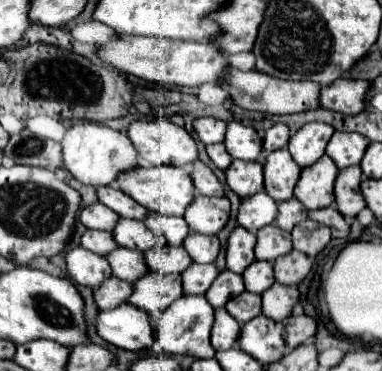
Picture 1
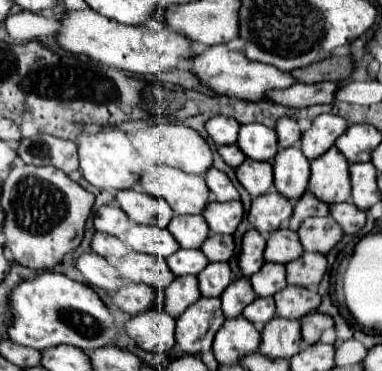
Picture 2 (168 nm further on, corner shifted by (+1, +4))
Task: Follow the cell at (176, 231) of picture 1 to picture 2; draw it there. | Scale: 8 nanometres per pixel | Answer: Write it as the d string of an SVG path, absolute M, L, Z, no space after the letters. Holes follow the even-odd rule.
M181 215L169 223L171 235L183 249L201 249L209 237L209 225L203 215Z

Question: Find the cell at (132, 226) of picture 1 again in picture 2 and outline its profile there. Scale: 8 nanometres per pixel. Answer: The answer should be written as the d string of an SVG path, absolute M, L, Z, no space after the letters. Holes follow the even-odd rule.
M133 225L125 235L125 241L133 251L151 253L163 259L167 259L169 255L181 249L181 245L175 241L175 237L167 229L149 227L149 225Z

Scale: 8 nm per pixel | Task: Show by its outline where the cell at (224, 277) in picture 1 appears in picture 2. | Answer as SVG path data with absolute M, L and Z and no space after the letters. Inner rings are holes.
M235 279L229 285L229 291L223 291L221 303L223 303L223 313L227 319L235 319L243 313L243 309L255 301L255 291L249 283L249 279Z

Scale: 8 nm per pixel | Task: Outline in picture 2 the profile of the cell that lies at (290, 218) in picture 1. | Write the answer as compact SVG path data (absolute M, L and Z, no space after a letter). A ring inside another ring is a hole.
M305 193L301 197L301 201L295 205L293 209L293 215L291 215L291 221L289 221L289 229L297 231L299 225L307 219L307 217L315 217L315 215L327 215L329 213L329 205L321 203L313 193Z

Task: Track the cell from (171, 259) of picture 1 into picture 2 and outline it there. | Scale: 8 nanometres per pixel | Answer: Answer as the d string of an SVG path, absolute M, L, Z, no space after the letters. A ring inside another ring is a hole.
M179 249L177 253L173 253L169 259L169 269L181 277L181 275L199 275L207 265L209 265L209 259L205 257L203 251L199 249Z

